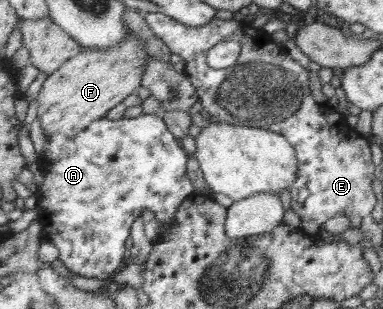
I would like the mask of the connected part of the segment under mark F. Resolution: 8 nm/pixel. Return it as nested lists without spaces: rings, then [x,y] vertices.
[[[133,33],[121,47],[84,47],[58,71],[48,75],[35,100],[44,134],[75,137],[91,123],[105,118],[112,108],[141,88],[144,56],[142,41]]]

